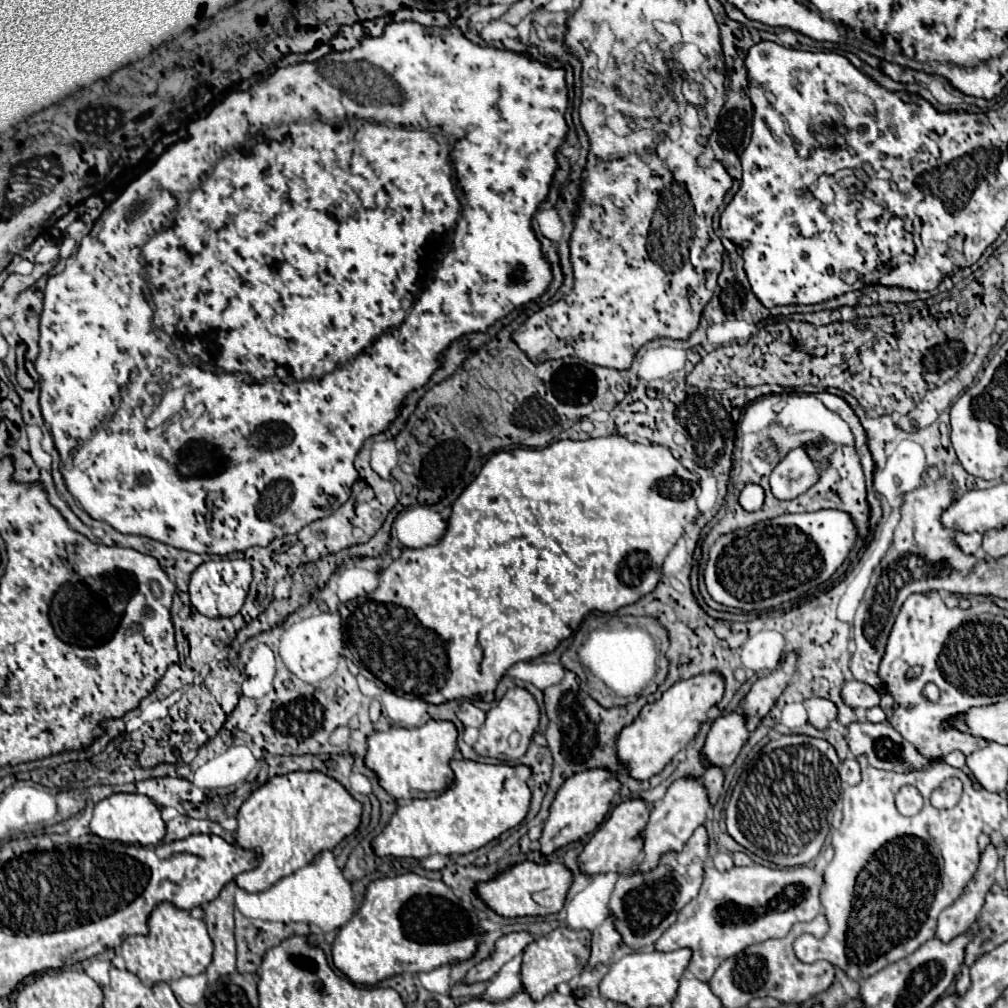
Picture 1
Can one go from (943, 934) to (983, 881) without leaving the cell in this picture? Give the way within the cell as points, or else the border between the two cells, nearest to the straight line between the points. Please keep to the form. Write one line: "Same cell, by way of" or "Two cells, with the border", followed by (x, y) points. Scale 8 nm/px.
Same cell, by way of (955, 930), (969, 914)

